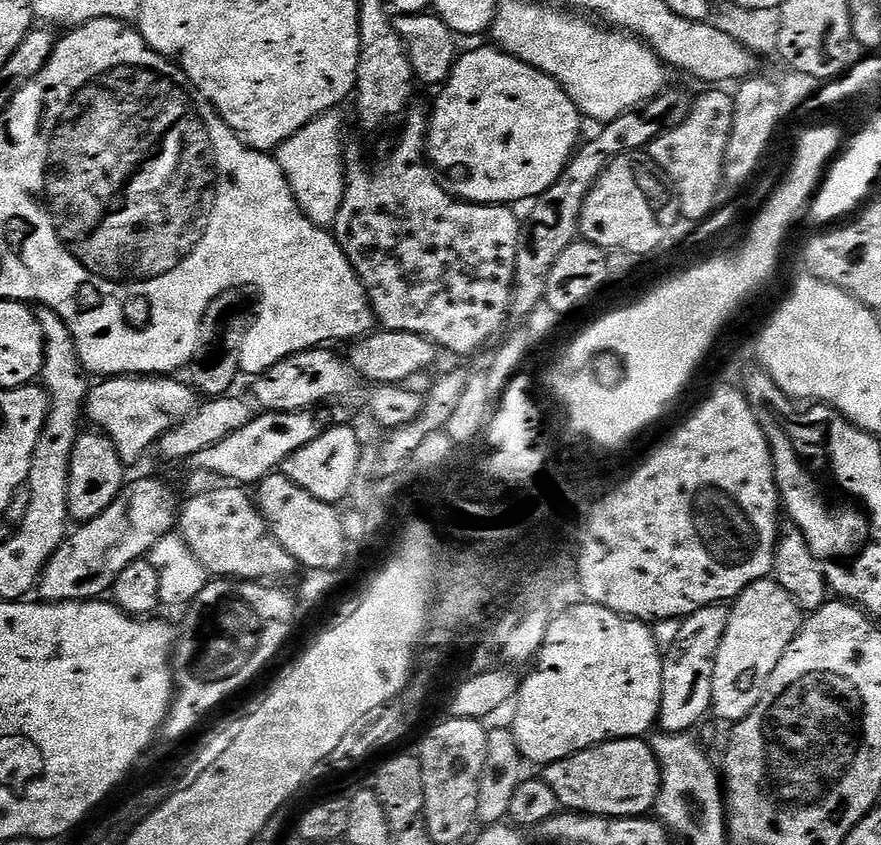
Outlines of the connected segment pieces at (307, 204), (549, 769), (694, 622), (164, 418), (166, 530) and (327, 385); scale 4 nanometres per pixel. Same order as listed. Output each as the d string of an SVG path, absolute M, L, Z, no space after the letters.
M339 111L323 112L316 120L311 120L298 134L294 134L285 144L276 149L274 155L280 169L286 174L288 185L292 188L292 196L304 215L321 226L332 226L336 223L336 215L342 206L344 197L344 181L346 179L346 155L344 156L344 124L340 121Z
M637 738L634 740L607 740L605 744L596 744L592 748L587 748L581 752L576 752L572 756L562 758L553 764L545 764L542 768L542 779L554 794L558 794L558 802L565 809L577 814L587 814L589 816L648 816L656 807L656 799L660 793L660 763L654 754L651 743L647 739Z
M711 604L680 620L678 638L674 642L674 646L666 649L662 656L664 662L662 666L662 702L660 703L660 718L658 721L660 732L691 733L692 727L704 715L709 715L712 707L712 683L714 682L716 651L722 642L722 634L726 634L728 613L729 609L724 604Z
M114 376L93 383L88 390L86 420L93 429L109 436L126 466L136 464L161 436L178 426L198 407L197 393L180 378L168 376Z
M136 480L125 483L118 498L98 518L85 520L77 532L69 531L58 550L40 575L38 592L53 604L71 600L94 600L103 597L112 583L130 566L130 562L143 560L152 548L169 535L178 524L176 492L164 480Z
M324 346L308 348L293 356L282 358L270 370L251 381L252 392L265 412L305 412L308 408L340 402L358 385L358 377L343 359L340 360Z

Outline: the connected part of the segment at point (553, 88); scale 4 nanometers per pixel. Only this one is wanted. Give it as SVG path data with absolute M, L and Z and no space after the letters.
M495 46L476 48L473 52L466 53L465 56L463 53L452 67L452 77L442 85L439 92L440 97L437 98L436 105L430 108L426 156L433 169L442 177L444 187L457 200L469 200L472 204L506 204L509 206L516 206L519 200L531 202L546 190L550 190L550 186L554 186L554 182L558 182L562 170L572 159L572 153L581 143L580 123L582 123L582 117L572 99L566 94L566 90L562 90L562 86L558 82L554 82L554 78L550 78L542 70L514 58L510 53Z

